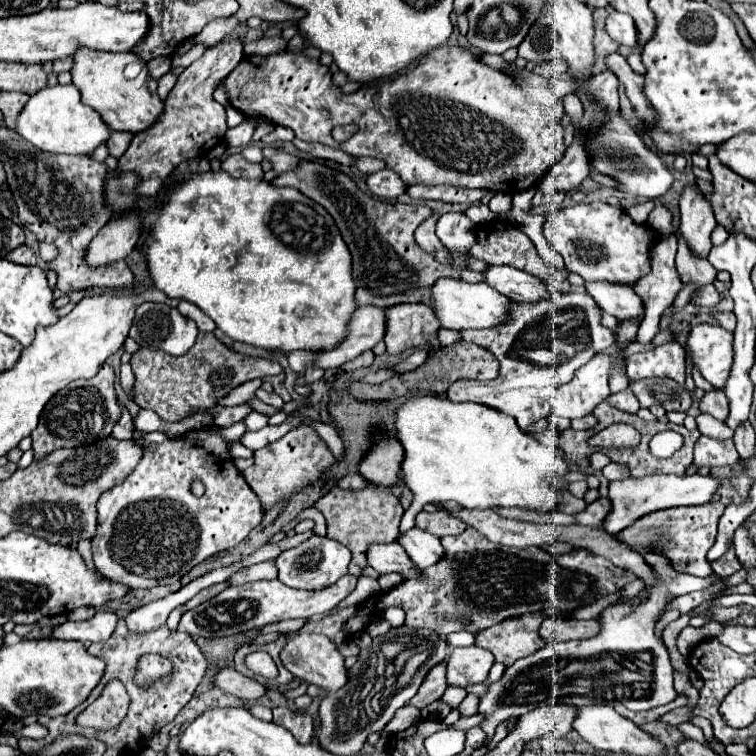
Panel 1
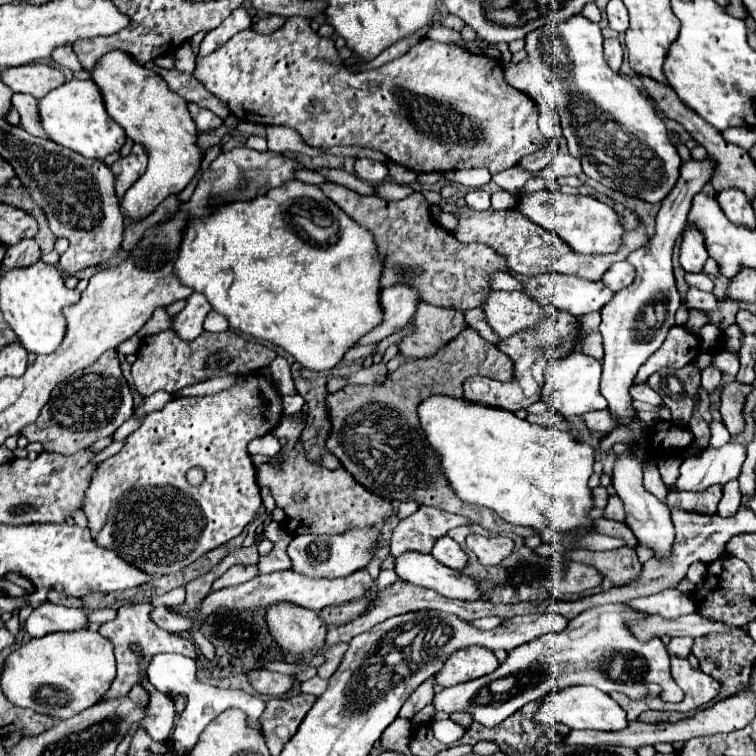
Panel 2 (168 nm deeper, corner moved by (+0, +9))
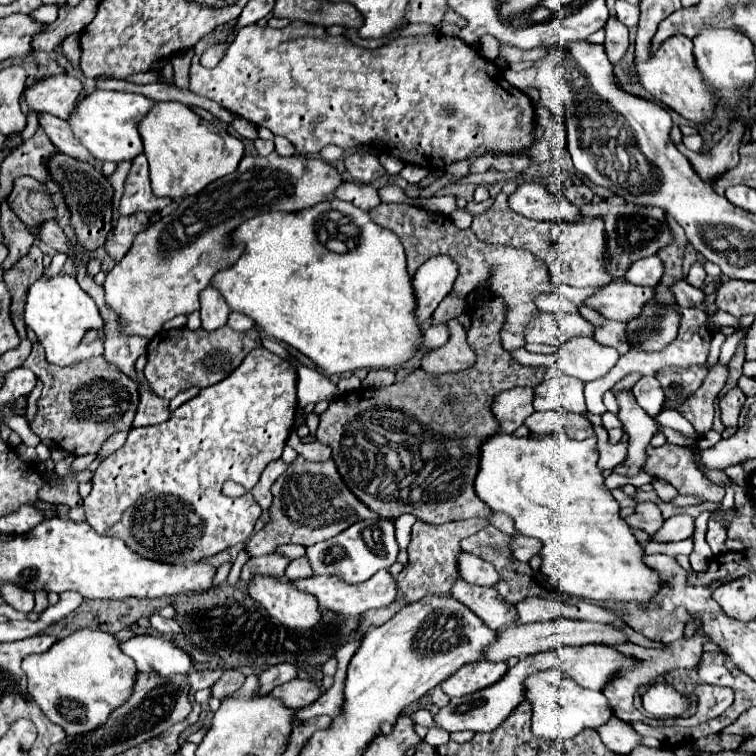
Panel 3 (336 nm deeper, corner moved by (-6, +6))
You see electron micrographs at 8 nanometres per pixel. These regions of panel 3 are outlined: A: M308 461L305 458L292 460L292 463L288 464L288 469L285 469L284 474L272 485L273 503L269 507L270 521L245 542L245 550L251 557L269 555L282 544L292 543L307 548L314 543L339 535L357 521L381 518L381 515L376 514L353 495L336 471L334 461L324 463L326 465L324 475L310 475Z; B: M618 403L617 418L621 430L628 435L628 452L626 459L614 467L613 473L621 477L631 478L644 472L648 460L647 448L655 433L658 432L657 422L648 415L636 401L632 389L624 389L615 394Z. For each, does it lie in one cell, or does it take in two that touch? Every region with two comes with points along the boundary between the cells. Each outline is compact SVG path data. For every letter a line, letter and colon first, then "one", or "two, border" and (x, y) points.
A: one
B: one

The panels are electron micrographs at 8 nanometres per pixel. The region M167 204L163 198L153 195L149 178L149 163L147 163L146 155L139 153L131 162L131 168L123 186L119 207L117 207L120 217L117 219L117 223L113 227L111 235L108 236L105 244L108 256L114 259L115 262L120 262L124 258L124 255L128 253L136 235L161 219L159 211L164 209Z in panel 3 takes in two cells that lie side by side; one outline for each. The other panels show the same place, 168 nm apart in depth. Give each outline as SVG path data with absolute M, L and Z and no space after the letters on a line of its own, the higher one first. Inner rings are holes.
M144 153L133 159L126 176L119 207L120 216L135 215L138 212L159 212L168 203L163 198L156 197L151 191L149 178L149 163Z
M138 212L135 215L120 216L105 244L108 256L115 262L120 262L128 253L136 235L160 219L160 212Z

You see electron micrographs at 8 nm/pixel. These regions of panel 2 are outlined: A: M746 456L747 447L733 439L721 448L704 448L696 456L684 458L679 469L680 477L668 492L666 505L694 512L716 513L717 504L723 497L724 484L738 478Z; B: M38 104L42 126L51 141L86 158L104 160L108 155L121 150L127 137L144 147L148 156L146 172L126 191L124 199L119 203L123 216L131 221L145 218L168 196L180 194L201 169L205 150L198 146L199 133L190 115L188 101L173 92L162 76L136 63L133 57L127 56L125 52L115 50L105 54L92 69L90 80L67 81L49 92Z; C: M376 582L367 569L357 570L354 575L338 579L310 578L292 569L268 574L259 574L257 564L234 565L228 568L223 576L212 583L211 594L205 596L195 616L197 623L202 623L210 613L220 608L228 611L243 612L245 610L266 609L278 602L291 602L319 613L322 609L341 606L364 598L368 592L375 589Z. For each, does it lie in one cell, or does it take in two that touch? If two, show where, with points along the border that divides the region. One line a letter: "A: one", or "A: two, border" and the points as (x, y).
A: two, border (722, 486), (712, 484), (700, 490), (672, 489)
B: two, border (91, 78), (101, 93), (105, 110), (125, 131), (127, 136)
C: two, border (259, 574), (241, 583), (211, 591)

